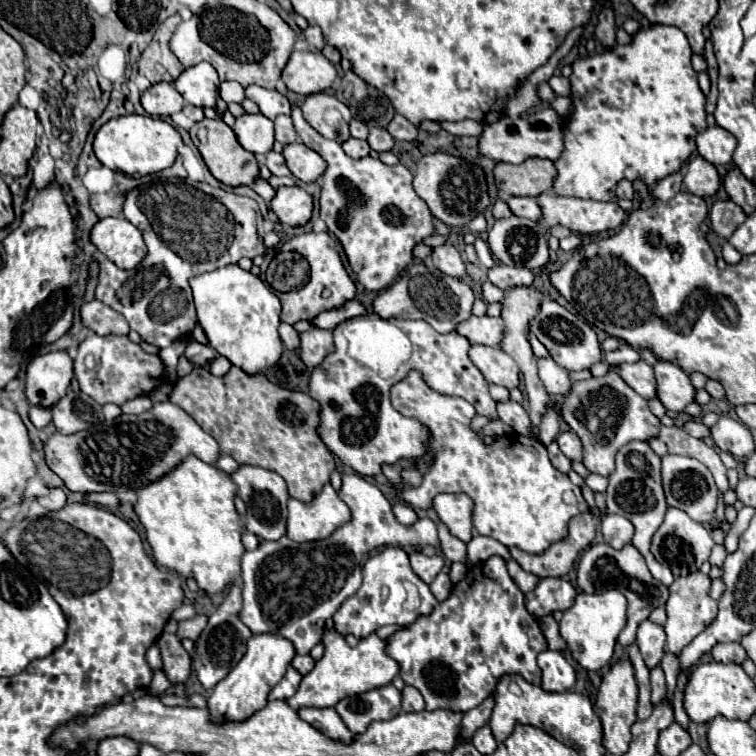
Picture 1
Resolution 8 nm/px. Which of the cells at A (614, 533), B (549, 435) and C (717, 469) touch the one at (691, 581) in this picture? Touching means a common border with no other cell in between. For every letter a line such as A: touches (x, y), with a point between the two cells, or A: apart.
A: apart
B: apart
C: apart

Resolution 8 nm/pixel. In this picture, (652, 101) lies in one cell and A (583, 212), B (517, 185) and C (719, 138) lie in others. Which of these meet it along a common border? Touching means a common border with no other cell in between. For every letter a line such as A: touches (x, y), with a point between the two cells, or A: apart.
A: touches (580, 198)
B: touches (553, 176)
C: touches (696, 137)

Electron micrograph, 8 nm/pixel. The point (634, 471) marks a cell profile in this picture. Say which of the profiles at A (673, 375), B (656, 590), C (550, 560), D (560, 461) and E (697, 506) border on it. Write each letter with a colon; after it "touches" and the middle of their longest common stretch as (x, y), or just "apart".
A: apart
B: touches (647, 566)
C: touches (605, 502)
D: apart
E: touches (661, 483)

